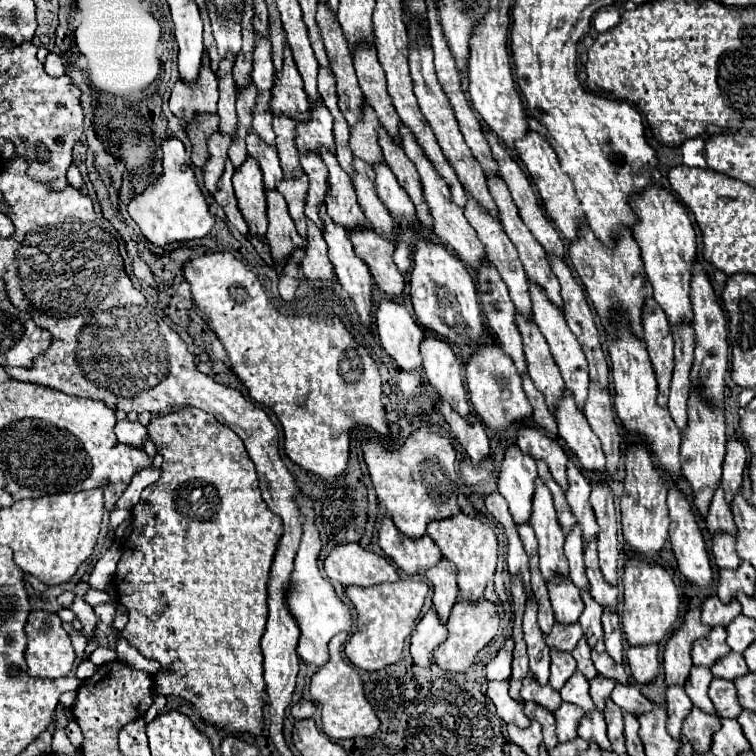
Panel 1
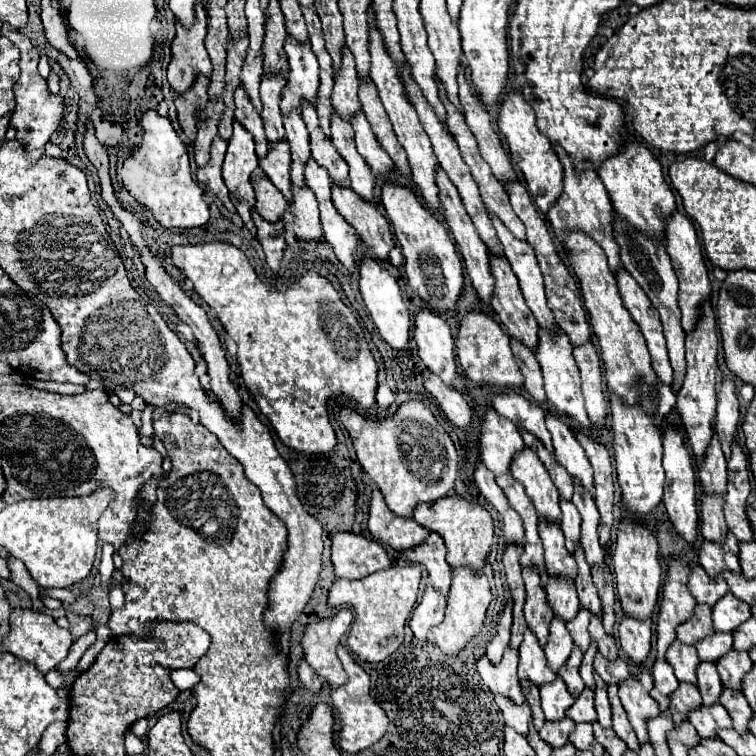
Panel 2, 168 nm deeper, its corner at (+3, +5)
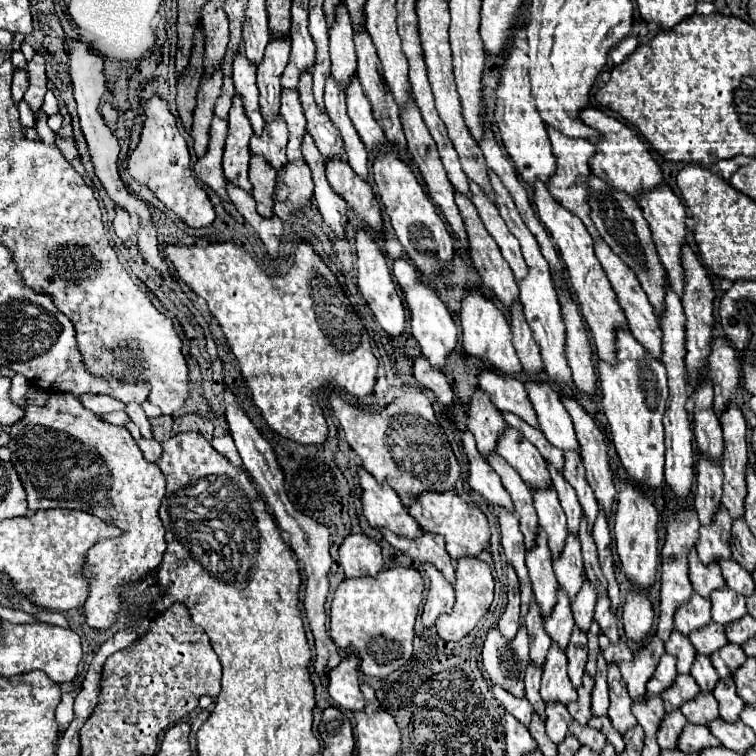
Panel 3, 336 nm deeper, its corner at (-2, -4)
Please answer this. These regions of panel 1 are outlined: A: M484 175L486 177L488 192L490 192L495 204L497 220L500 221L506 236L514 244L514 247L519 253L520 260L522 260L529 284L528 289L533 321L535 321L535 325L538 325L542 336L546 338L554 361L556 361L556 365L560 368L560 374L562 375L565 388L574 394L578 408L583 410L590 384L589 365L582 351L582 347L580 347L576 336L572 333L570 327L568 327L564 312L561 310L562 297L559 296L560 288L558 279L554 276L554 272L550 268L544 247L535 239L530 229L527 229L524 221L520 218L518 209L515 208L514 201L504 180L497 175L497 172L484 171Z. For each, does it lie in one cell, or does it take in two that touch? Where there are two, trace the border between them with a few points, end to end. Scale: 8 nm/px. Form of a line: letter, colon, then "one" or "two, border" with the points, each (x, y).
A: two, border (527, 278), (536, 282), (545, 294), (560, 308)

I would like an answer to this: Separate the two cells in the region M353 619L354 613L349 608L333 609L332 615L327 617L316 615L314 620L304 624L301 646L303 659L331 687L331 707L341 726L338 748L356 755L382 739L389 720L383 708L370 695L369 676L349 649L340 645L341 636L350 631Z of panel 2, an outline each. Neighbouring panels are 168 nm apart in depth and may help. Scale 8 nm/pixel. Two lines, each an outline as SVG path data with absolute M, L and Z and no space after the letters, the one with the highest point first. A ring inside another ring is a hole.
M349 608L333 609L331 616L315 616L311 622L305 622L301 646L303 646L303 659L313 668L313 671L320 676L320 679L330 687L339 687L347 682L347 674L341 667L337 657L336 648L340 645L341 636L350 631L353 623L354 613Z
M338 645L336 648L337 657L341 667L347 674L347 682L339 687L331 687L330 698L335 717L339 720L339 742L338 748L356 755L366 750L372 744L378 742L387 731L389 720L383 708L378 705L370 695L370 679L360 663L350 653L349 649Z

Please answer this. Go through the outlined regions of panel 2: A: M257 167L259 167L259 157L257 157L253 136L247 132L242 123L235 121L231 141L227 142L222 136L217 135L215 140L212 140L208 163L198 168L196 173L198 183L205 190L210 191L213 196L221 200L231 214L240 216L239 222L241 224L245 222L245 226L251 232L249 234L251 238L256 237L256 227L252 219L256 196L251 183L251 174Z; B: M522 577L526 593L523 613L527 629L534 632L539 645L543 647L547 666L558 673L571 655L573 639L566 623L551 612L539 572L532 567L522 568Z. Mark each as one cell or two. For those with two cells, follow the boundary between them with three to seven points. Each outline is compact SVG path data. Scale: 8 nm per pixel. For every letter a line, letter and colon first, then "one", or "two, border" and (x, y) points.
A: two, border (228, 142), (223, 156), (221, 177), (228, 190), (229, 199), (238, 213)
B: two, border (553, 616), (548, 632), (543, 647)

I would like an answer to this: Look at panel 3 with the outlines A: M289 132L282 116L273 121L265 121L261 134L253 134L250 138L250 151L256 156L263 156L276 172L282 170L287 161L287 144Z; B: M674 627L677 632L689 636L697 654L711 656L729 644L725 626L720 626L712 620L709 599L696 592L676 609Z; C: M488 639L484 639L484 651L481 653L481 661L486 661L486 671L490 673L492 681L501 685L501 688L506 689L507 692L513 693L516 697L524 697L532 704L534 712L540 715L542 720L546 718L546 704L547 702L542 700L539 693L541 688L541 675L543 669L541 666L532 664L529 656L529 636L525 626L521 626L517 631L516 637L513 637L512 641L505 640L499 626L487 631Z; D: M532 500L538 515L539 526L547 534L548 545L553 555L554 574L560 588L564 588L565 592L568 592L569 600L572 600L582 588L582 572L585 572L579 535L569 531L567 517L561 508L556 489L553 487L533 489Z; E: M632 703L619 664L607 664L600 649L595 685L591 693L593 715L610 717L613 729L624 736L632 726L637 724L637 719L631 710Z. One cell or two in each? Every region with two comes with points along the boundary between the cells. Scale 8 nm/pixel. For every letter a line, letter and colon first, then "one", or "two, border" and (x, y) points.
A: one
B: two, border (711, 619), (703, 627), (696, 628), (690, 636)
C: two, border (530, 661), (524, 669), (524, 695)
D: two, border (569, 531), (565, 536), (562, 550), (553, 558)
E: two, border (607, 664), (606, 683), (609, 700), (607, 715)

